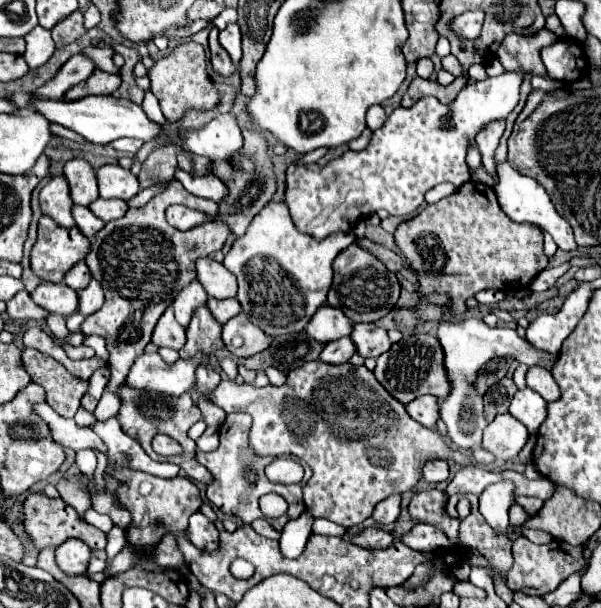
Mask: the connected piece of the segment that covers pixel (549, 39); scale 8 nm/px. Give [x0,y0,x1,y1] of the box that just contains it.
[496,28,558,76]

